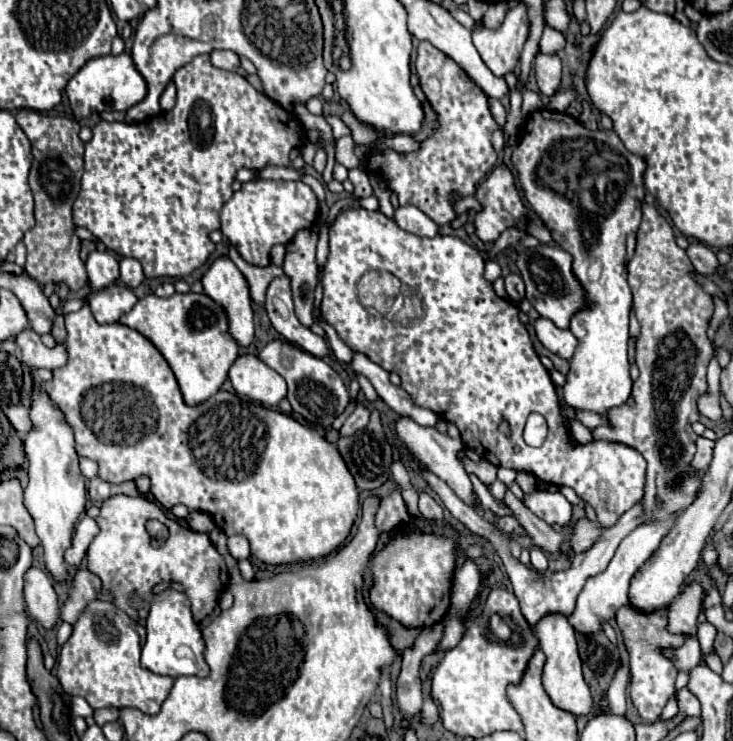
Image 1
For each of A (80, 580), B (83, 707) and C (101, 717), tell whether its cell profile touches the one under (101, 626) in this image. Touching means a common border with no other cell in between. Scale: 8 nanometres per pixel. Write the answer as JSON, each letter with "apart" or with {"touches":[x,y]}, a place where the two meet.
{"A":{"touches":[84,609]},"B":{"touches":[85,699]},"C":{"touches":[107,707]}}

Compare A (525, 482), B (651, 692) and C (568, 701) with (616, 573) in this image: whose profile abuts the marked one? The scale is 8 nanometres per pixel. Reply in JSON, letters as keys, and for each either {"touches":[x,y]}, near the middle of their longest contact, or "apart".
{"A":"apart","B":{"touches":[618,609]},"C":{"touches":[570,625]}}

